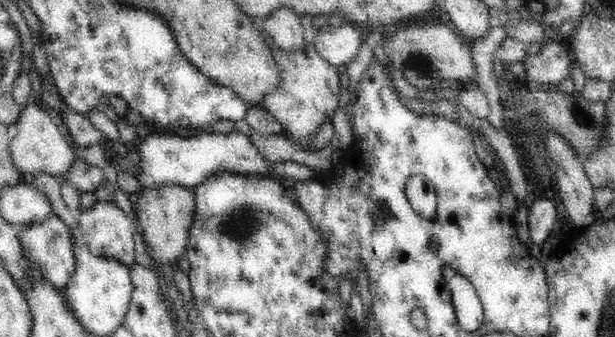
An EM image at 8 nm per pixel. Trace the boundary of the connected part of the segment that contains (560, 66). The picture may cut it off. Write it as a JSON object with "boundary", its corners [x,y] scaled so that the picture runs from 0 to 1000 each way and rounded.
{"boundary":[[[904,116],[888,128],[873,160],[857,163],[850,240],[868,255],[901,255],[927,226],[930,172],[920,125]]]}

